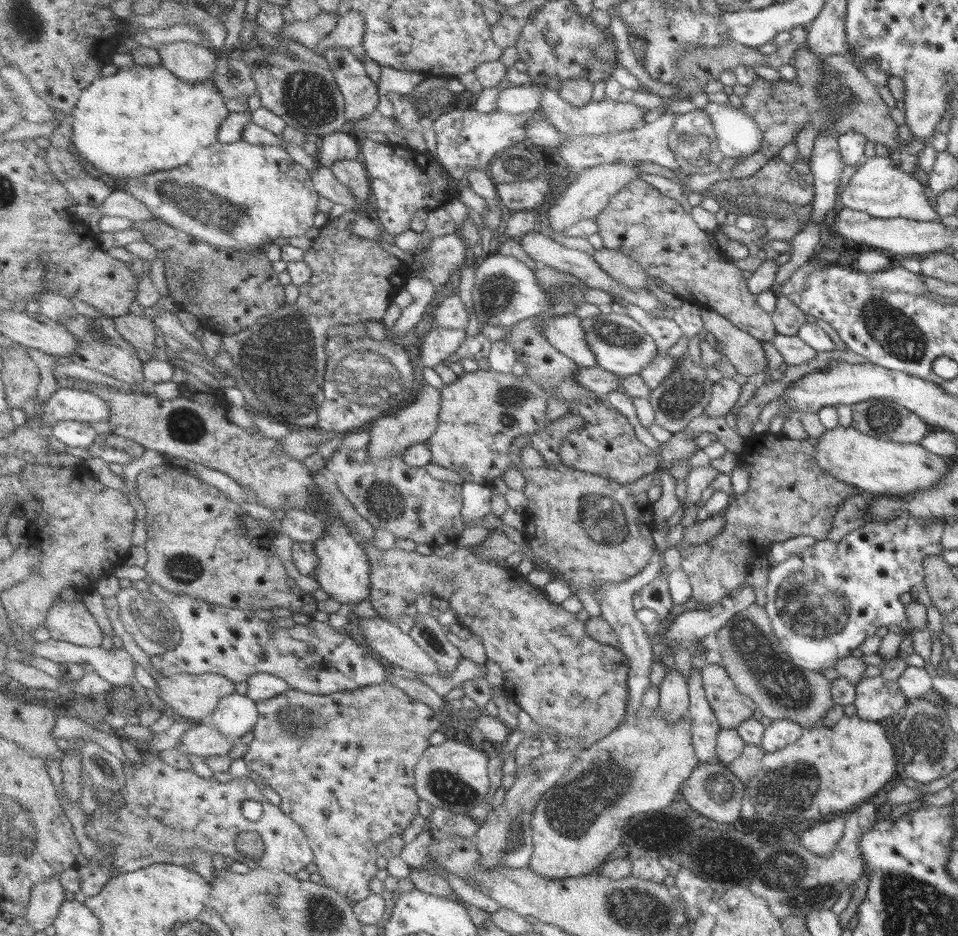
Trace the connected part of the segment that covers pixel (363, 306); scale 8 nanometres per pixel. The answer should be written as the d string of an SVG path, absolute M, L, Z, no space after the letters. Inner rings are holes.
M349 211L340 218L330 218L321 229L320 237L313 241L313 248L305 252L305 259L312 267L313 277L300 288L302 294L294 308L282 308L265 316L250 328L235 335L227 335L225 348L235 361L232 370L235 386L245 397L250 412L261 411L267 417L288 422L297 427L316 427L321 419L321 408L326 400L326 373L330 356L326 344L329 331L353 322L381 321L400 290L406 289L411 279L411 266L398 256L384 250L376 240L363 238L350 230L354 220L368 213Z

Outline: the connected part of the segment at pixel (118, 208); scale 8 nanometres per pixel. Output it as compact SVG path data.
M120 190L115 191L104 204L96 206L96 208L100 213L103 212L102 216L123 216L135 221L154 220L158 217L137 196Z

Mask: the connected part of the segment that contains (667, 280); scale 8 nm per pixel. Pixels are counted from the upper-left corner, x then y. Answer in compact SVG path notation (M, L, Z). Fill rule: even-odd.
M637 178L608 200L608 208L596 220L600 223L600 236L606 248L620 250L636 259L646 268L650 276L661 283L669 284L674 292L686 301L709 306L756 340L772 341L777 335L772 315L758 305L757 297L751 294L747 280L742 278L742 270L736 268L732 262L728 262L722 256L722 252L710 244L708 232L702 230L701 225L682 206L681 201L666 196L666 193L655 188L649 181Z

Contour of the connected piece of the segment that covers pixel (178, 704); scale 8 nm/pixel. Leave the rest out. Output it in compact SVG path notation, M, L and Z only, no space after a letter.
M182 673L174 676L164 676L158 681L158 687L161 689L159 696L168 706L169 713L173 713L176 717L185 717L188 719L196 719L208 721L218 711L219 704L225 696L236 693L236 684L230 677L219 675L216 673L206 674L188 674Z

